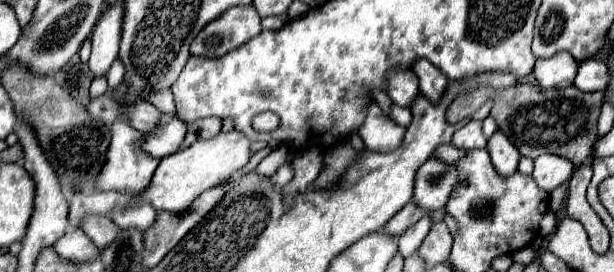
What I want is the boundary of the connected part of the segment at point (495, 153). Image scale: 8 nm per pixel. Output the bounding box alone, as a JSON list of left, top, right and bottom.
[487,131,519,177]

